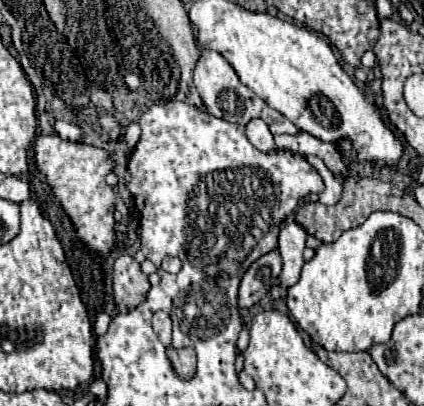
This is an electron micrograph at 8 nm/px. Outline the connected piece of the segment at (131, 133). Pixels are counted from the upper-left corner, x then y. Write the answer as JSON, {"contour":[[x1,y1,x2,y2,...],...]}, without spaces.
{"contour":[[133,122,127,126,126,132,123,136,123,140,127,144,129,150,133,150,135,144,139,141,141,135,141,129,138,122]]}

